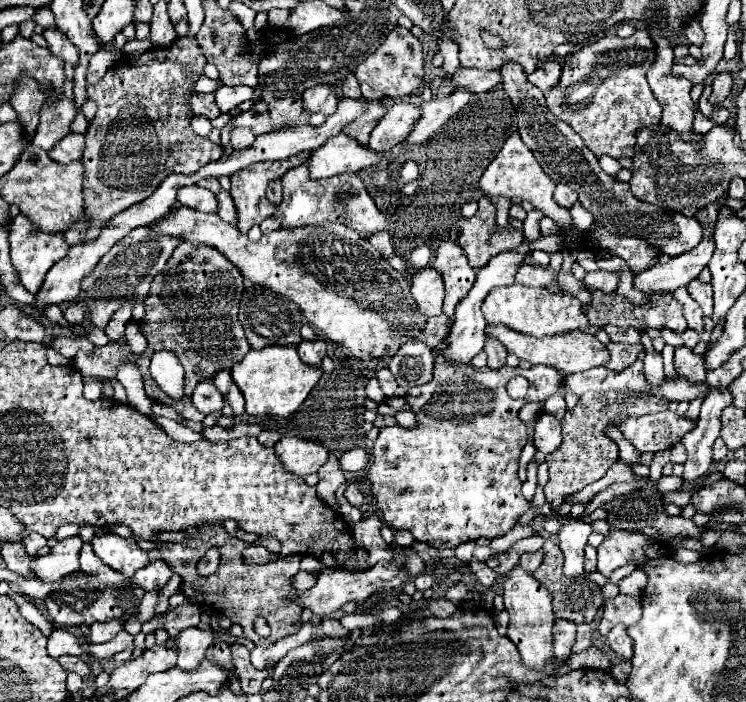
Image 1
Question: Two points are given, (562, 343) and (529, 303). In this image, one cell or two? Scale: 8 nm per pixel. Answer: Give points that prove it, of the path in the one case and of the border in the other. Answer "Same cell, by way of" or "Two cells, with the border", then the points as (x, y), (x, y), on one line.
Two cells, with the border (487, 325), (506, 326), (506, 328), (511, 328), (516, 332), (533, 337), (553, 336), (580, 330)

